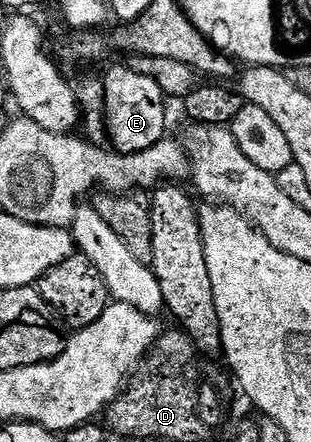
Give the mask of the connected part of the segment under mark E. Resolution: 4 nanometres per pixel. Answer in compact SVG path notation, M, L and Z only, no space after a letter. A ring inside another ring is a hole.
M127 71L120 72L119 77L106 81L106 125L108 137L114 140L113 148L119 153L139 153L148 151L156 143L160 143L166 136L166 104L168 98L163 93L156 80L145 75L136 75Z

